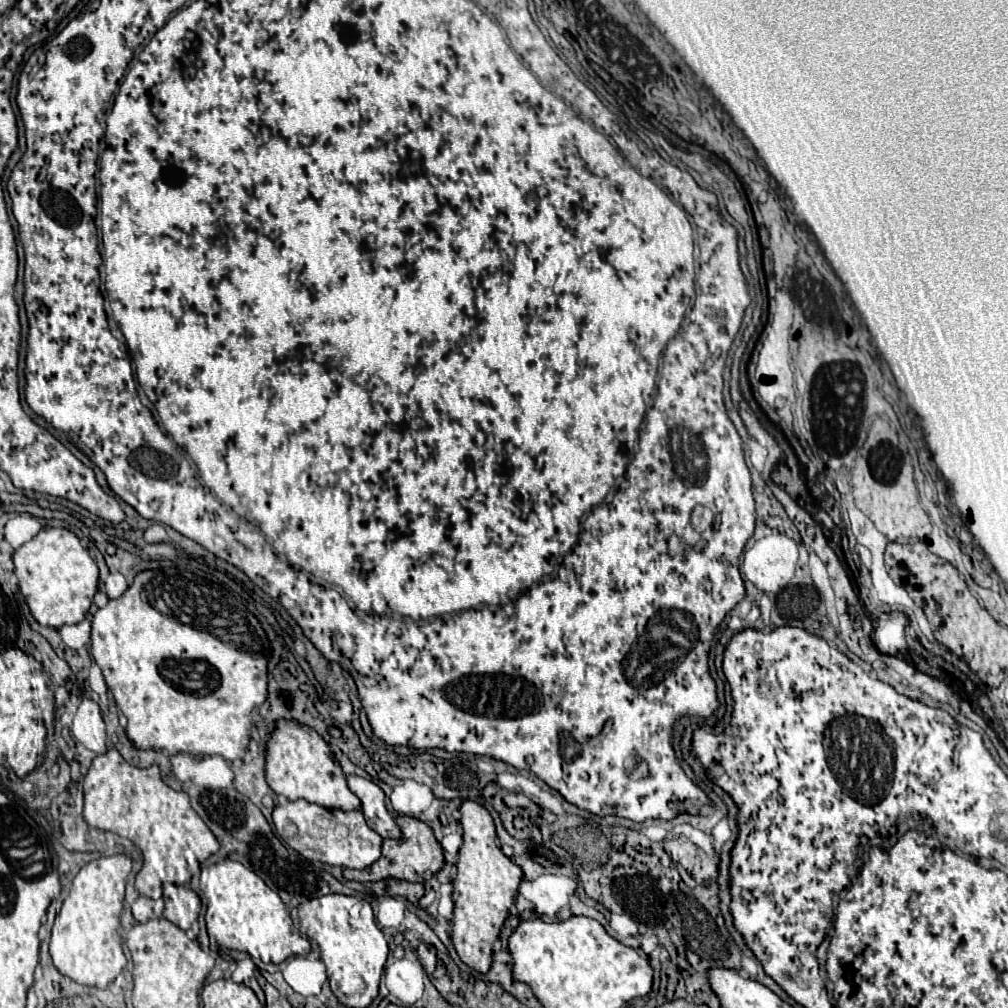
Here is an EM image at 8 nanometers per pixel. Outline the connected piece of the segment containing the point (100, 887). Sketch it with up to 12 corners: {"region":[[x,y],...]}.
{"region":[[131,857],[89,861],[55,917],[61,975],[107,987],[125,967]]}

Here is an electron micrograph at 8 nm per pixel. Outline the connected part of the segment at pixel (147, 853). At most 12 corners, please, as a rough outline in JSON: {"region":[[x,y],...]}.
{"region":[[117,749],[85,775],[85,821],[143,851],[135,889],[159,899],[169,841],[219,851],[189,795]]}

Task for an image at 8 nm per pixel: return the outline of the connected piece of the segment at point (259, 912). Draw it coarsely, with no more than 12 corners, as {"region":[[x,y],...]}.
{"region":[[241,863],[201,869],[207,933],[263,963],[309,955],[283,901]]}

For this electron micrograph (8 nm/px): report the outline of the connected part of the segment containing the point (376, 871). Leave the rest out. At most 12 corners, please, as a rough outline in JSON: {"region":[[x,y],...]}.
{"region":[[397,815],[399,839],[385,839],[367,869],[349,881],[425,881],[443,865],[431,827]]}

